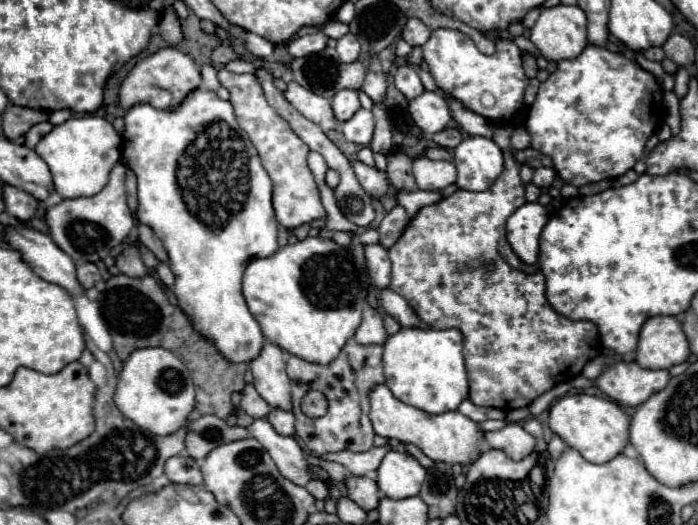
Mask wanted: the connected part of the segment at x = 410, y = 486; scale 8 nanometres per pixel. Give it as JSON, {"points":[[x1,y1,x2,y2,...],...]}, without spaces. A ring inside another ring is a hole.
{"points":[[388,451,378,467,378,487,390,499,406,499,420,493,426,469,408,453]]}

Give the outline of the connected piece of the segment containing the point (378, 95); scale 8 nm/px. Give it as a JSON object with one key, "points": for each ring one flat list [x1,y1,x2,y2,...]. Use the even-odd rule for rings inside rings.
{"points":[[372,57,372,63,370,63,370,69,368,69,368,75,366,75,366,81,364,81,364,87,362,91,376,103,384,103,384,95,386,95,386,77,380,69,380,63,378,63,378,57]]}

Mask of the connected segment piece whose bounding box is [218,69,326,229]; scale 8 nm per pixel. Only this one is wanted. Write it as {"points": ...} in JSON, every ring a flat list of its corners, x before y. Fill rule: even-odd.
{"points":[[218,71,218,81,222,87,230,91,230,103,234,107,234,115,238,125,248,133,252,145,256,147,262,165,266,173,270,175,274,183,272,193,272,205,276,219,282,227,294,229,304,223,312,223,316,219,324,219,326,211,320,203,320,193,316,187,316,181,308,169,306,157,308,157,308,145,290,129,288,121,284,121,266,101,262,87,258,85,258,79,254,75,236,75,230,71]]}

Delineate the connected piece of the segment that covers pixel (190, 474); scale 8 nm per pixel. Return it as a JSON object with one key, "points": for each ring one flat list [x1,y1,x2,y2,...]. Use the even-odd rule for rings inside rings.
{"points":[[176,455,166,461,164,473,172,483,184,483,184,485,202,485,202,471,200,463,192,457]]}

